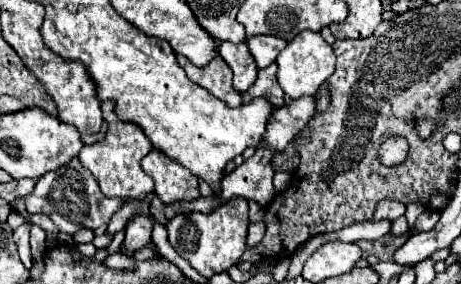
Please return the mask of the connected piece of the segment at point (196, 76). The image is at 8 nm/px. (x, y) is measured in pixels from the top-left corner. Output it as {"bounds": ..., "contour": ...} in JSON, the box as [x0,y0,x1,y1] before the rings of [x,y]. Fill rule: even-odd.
{"bounds":[177,54,243,108],"contour":[[[219,54],[213,58],[213,62],[209,66],[203,66],[203,68],[191,64],[185,56],[177,56],[177,62],[181,64],[181,68],[187,72],[187,76],[193,82],[207,88],[213,96],[225,100],[233,108],[243,104],[241,94],[233,88],[233,70],[229,68],[229,64],[225,60],[219,58]]]}

